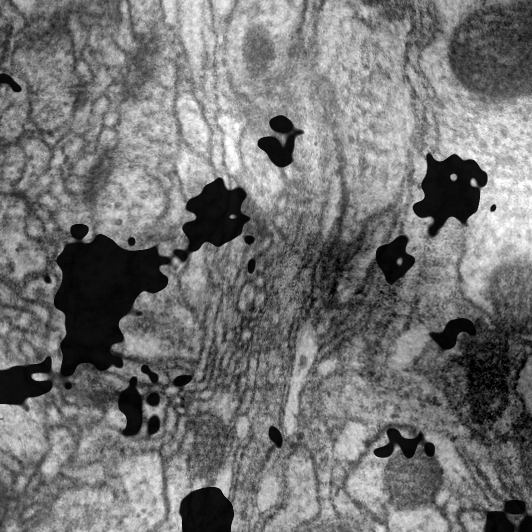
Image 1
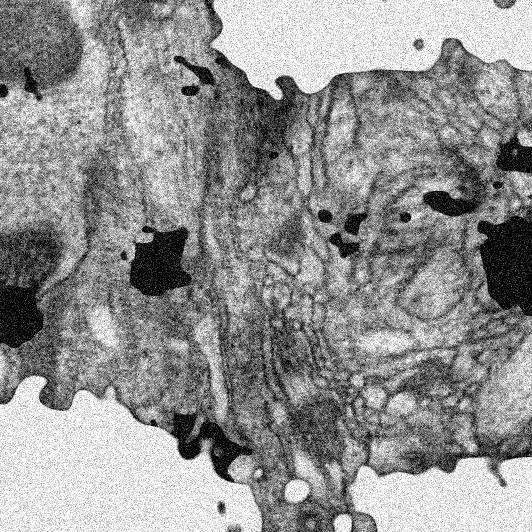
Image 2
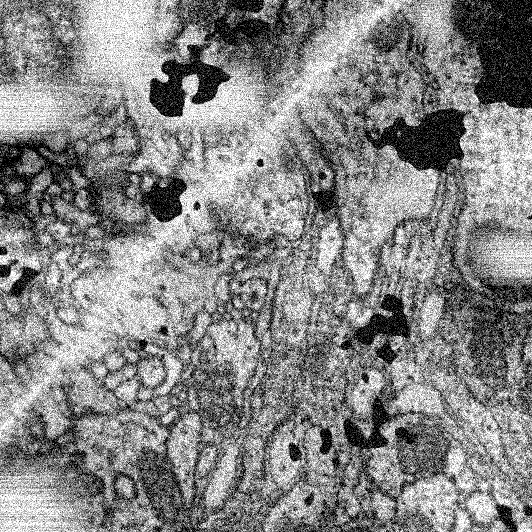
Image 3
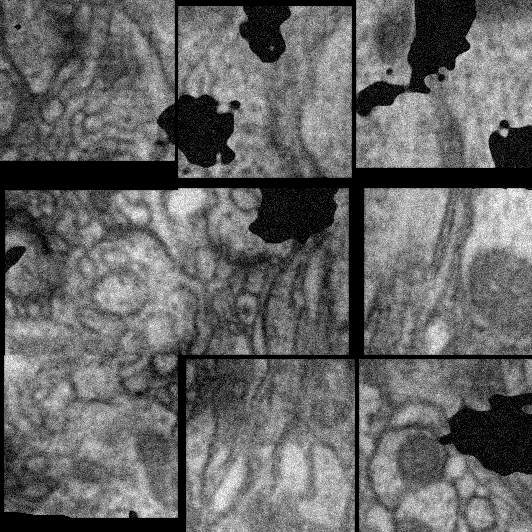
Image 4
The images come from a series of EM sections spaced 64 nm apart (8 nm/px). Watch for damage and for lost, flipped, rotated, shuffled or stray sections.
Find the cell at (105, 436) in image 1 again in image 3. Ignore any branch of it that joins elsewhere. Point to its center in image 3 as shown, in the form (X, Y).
(87, 395)

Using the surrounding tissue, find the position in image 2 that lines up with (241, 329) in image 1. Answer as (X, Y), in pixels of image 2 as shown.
(283, 318)

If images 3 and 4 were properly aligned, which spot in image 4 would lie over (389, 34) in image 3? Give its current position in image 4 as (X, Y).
(397, 31)

